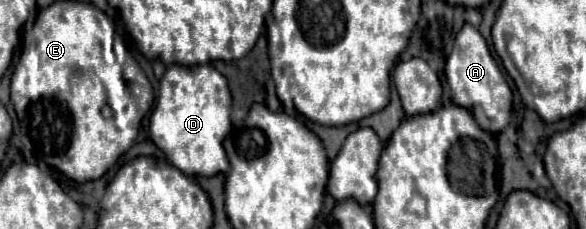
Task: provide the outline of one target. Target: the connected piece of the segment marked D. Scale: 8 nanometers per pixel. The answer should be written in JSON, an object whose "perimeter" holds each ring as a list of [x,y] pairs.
{"perimeter":[[[172,65],[160,79],[158,103],[150,115],[150,139],[164,151],[168,161],[186,175],[226,173],[228,161],[222,141],[230,133],[230,89],[212,65],[186,69]]]}

